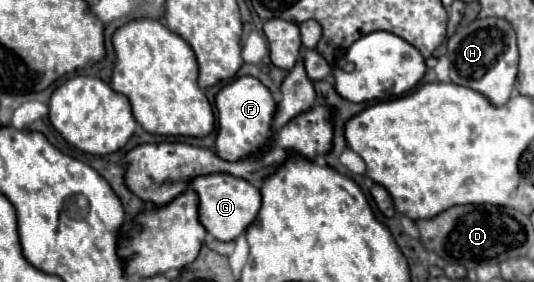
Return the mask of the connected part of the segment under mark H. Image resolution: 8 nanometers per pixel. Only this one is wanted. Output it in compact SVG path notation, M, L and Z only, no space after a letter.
M477 18L471 24L459 26L447 42L447 58L451 60L451 80L485 94L495 106L503 106L515 86L517 76L517 36L505 18Z

